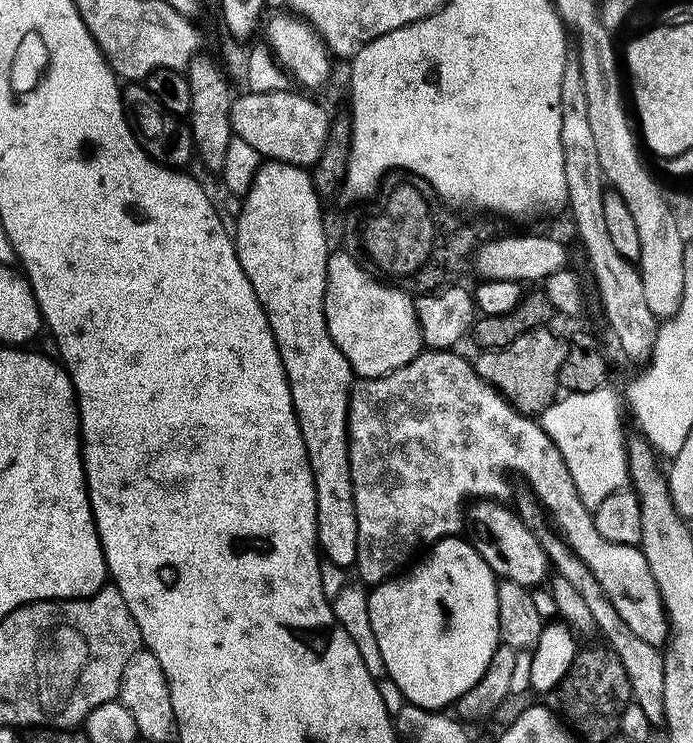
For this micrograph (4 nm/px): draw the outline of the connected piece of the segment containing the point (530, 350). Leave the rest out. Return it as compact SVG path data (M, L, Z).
M541 326L531 330L525 330L514 340L508 341L503 348L493 351L488 360L488 372L486 379L508 403L512 404L520 412L525 414L539 414L554 403L558 391L556 387L562 384L562 369L566 364L566 344L552 332L547 332L547 327Z

